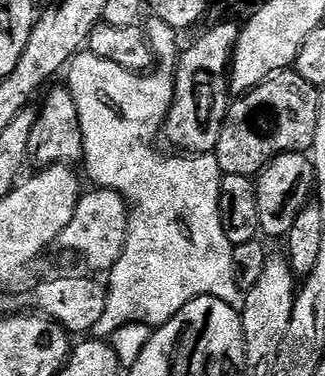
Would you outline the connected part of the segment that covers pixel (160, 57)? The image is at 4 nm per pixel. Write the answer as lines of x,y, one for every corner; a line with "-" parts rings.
154,17
146,20
145,30
147,40
151,43
154,62
157,64
150,73
112,69
104,65
101,57
90,53
75,55
65,71
66,86
70,88
77,105
77,113
81,115
82,166
87,166
87,175
95,182
92,184
96,188
116,191
129,208
125,249
109,272
111,283
106,284
105,313
89,332
90,338
104,341
110,340
111,336
117,333
117,329
130,323
144,323
152,329
162,328
178,311
185,309
189,301
202,295
217,297
237,312
242,312
245,298
244,292
239,290
234,280
231,268
231,242
229,237
225,237
225,229
221,229
219,194
224,174
219,168
219,162
215,160
214,154
162,155
155,144
161,139
161,132
173,101
175,64
181,54
180,36
175,28

